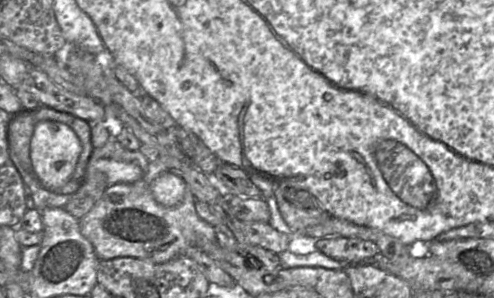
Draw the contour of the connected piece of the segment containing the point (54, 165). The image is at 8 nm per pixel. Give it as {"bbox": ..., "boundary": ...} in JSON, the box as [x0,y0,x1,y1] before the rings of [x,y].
{"bbox":[30,120,80,191],"boundary":[[[42,120],[35,126],[30,143],[30,159],[33,170],[45,189],[57,191],[68,182],[74,172],[80,152],[80,140],[66,124]]]}

